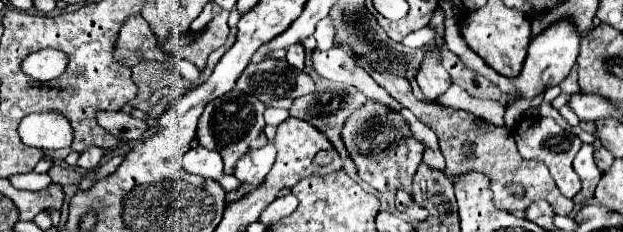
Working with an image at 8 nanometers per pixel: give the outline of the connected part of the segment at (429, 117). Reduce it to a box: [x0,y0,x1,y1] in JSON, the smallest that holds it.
[357,62,573,216]

